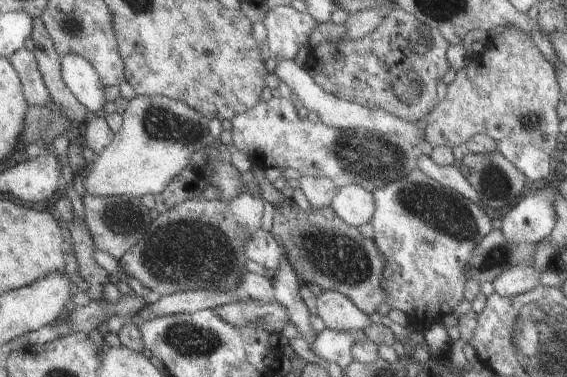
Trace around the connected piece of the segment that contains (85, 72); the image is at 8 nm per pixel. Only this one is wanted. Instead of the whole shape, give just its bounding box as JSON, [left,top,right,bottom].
[62,54,106,116]

